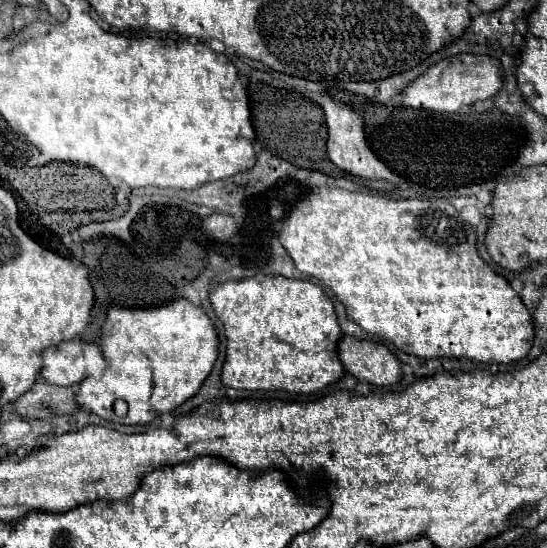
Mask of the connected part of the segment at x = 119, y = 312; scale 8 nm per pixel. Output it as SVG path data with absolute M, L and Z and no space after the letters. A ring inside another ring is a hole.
M183 293L181 297L163 303L155 309L111 309L103 325L103 337L99 343L105 359L109 361L109 367L101 377L87 377L83 383L79 383L77 403L89 407L93 413L97 413L107 421L123 425L149 423L161 413L181 407L205 383L219 355L219 333L213 321L201 307L187 301ZM117 399L123 399L129 405L129 411L123 417L119 417L113 409Z

